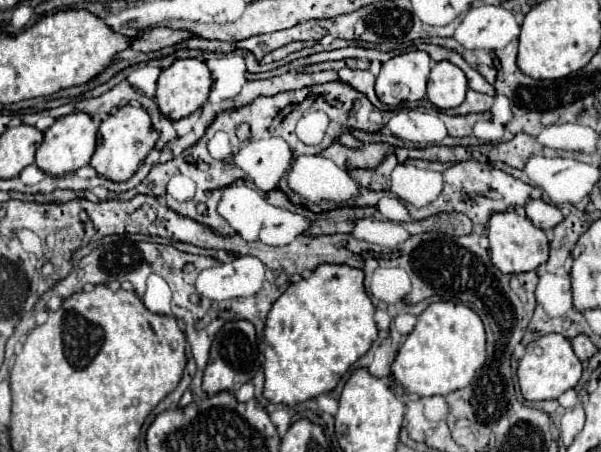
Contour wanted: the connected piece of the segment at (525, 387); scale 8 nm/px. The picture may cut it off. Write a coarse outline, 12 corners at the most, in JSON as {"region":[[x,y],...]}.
{"region":[[566,337],[532,341],[520,359],[526,401],[574,389],[582,363]]}

